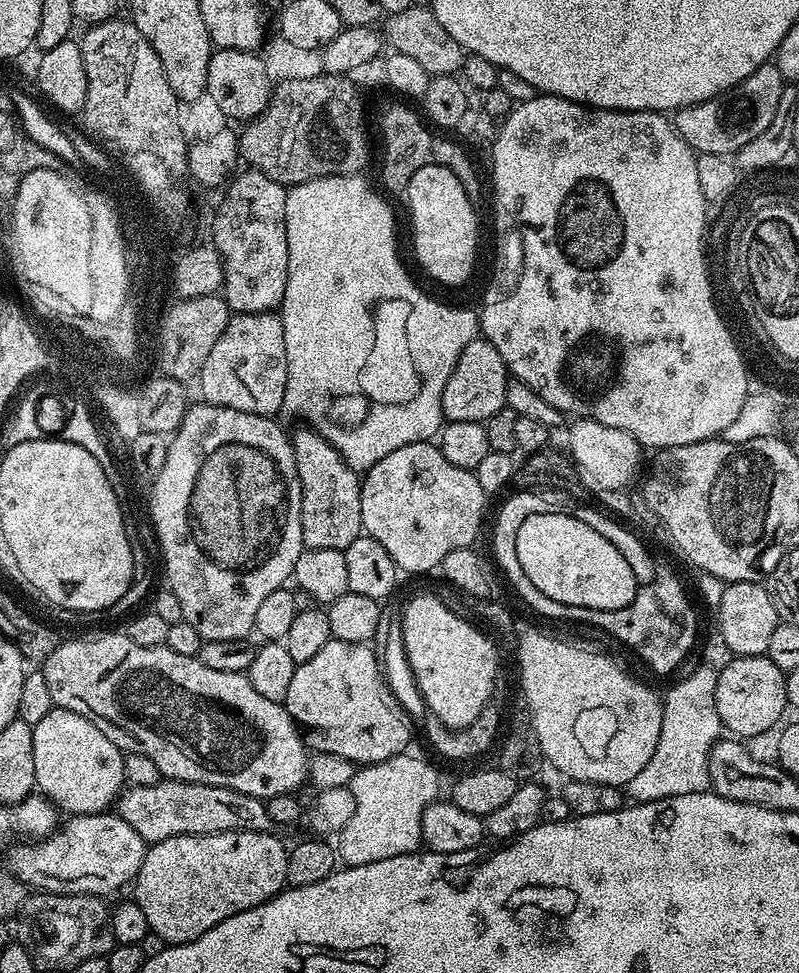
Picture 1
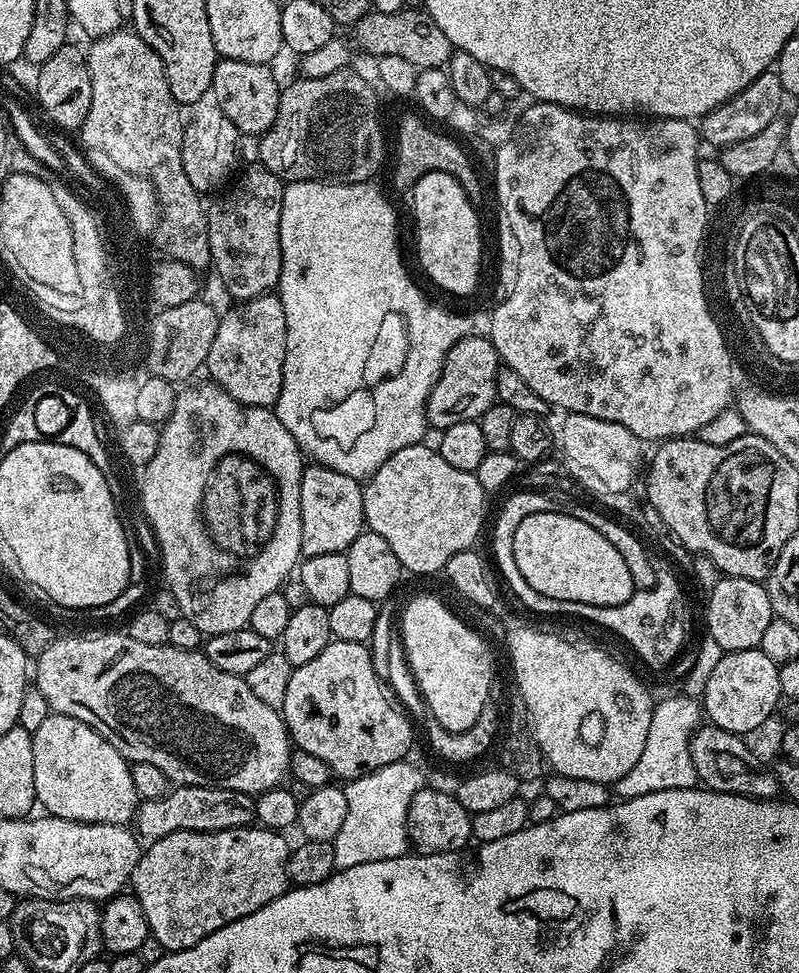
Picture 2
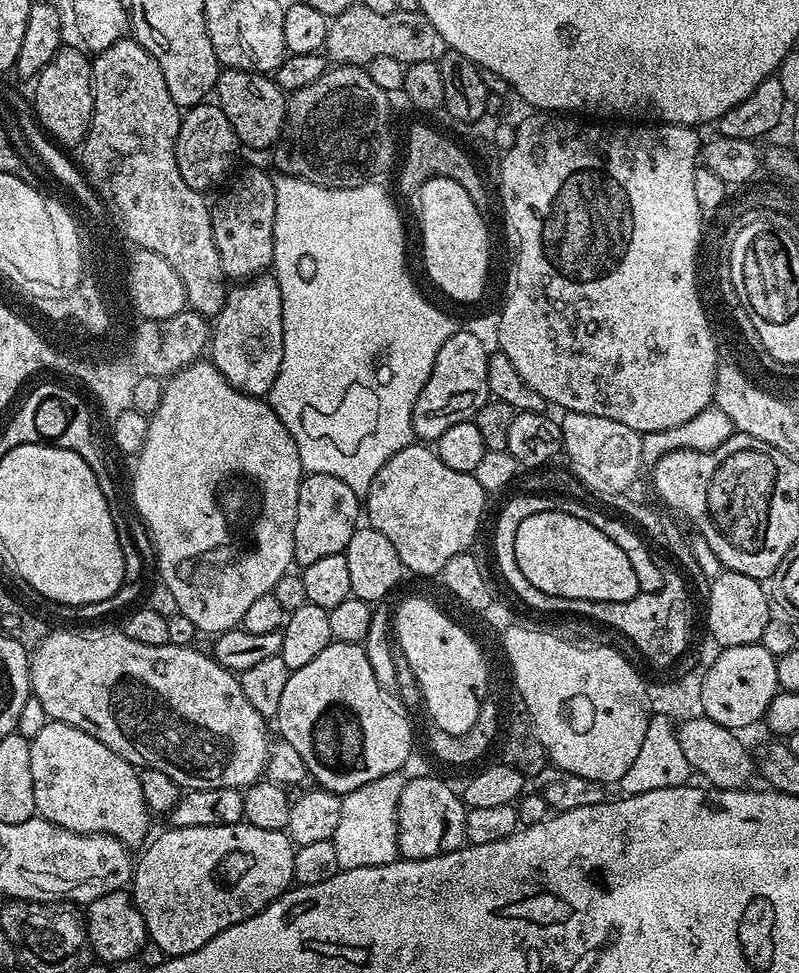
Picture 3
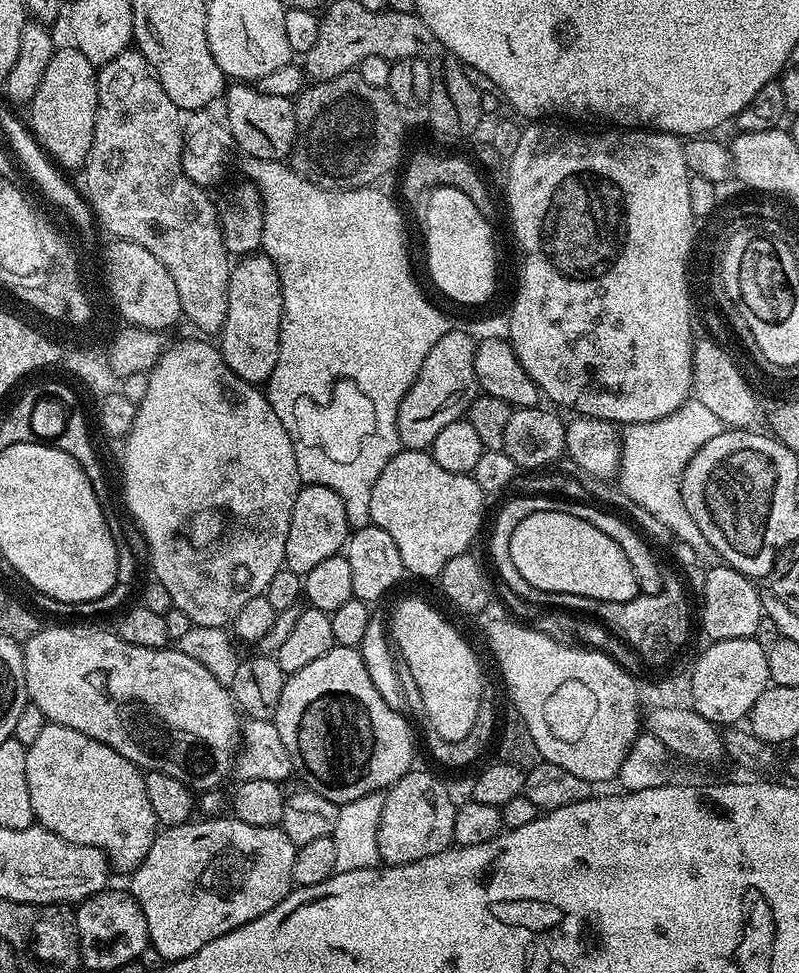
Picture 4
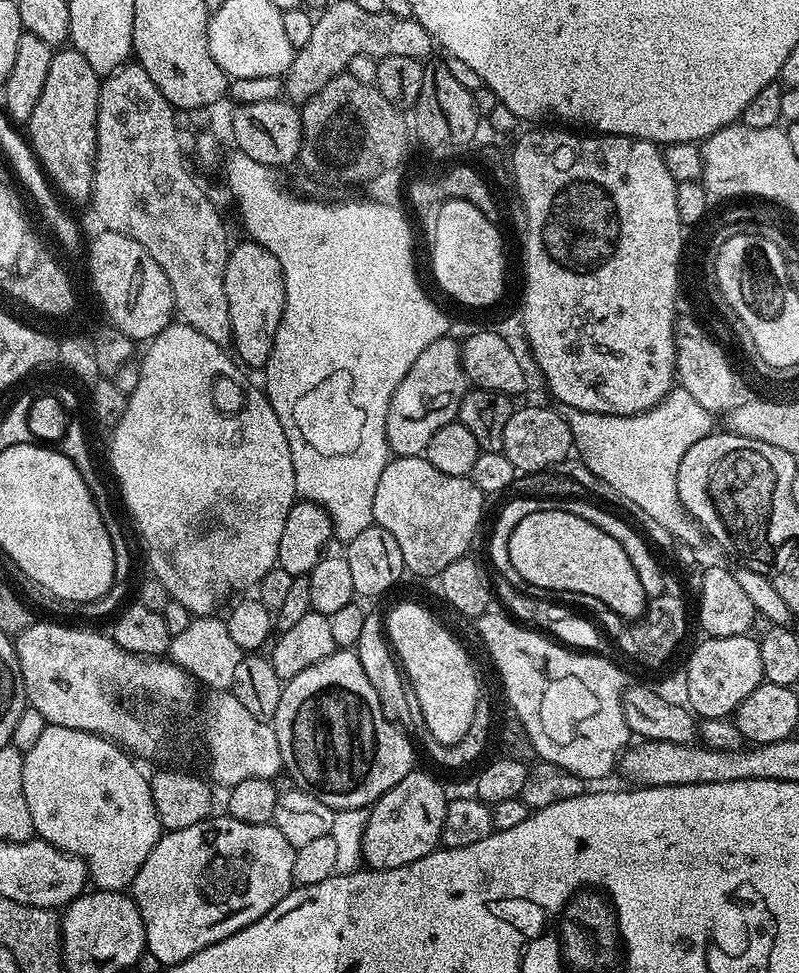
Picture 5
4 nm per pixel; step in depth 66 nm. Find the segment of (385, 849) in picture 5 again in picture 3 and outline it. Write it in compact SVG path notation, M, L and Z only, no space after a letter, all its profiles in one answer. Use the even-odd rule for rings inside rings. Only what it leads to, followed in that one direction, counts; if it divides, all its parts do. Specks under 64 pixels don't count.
M416 776L405 779L397 804L396 844L399 855L406 860L425 860L465 847L466 805L444 780L436 776Z

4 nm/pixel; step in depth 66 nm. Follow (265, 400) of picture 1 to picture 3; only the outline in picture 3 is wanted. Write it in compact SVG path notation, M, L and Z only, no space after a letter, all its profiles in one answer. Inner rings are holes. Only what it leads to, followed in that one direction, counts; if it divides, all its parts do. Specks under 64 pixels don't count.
M275 275L253 276L251 280L229 287L222 310L214 317L214 323L210 328L210 362L220 371L222 378L226 378L230 386L234 386L239 392L245 392L248 396L267 397L274 386L274 378L278 378L278 370L282 366L283 345L282 290Z

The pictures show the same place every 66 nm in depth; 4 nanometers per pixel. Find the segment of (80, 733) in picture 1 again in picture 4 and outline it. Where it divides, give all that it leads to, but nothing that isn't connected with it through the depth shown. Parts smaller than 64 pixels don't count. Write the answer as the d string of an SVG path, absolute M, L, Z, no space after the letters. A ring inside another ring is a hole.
M51 722L45 723L42 734L38 734L37 740L27 745L27 749L26 786L30 786L35 823L58 834L58 838L66 838L66 842L102 849L109 865L121 868L125 874L135 870L158 835L156 815L146 795L144 772L110 746L86 734L78 734L78 730L70 730L70 726Z

